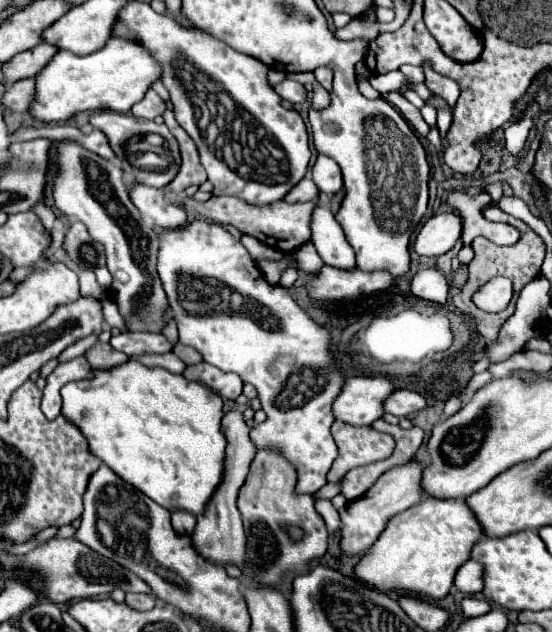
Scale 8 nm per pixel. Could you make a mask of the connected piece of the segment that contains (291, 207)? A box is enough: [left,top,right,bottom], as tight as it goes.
[184,196,318,252]

